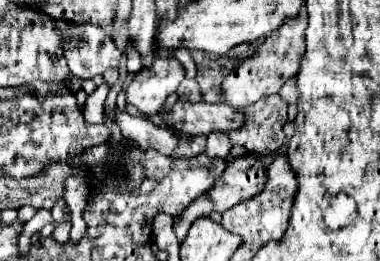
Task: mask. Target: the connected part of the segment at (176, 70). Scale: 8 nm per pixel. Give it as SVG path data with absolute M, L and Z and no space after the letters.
M156 57L150 67L144 67L126 91L126 101L140 109L142 115L156 115L166 97L178 89L184 79L184 67L176 57Z

